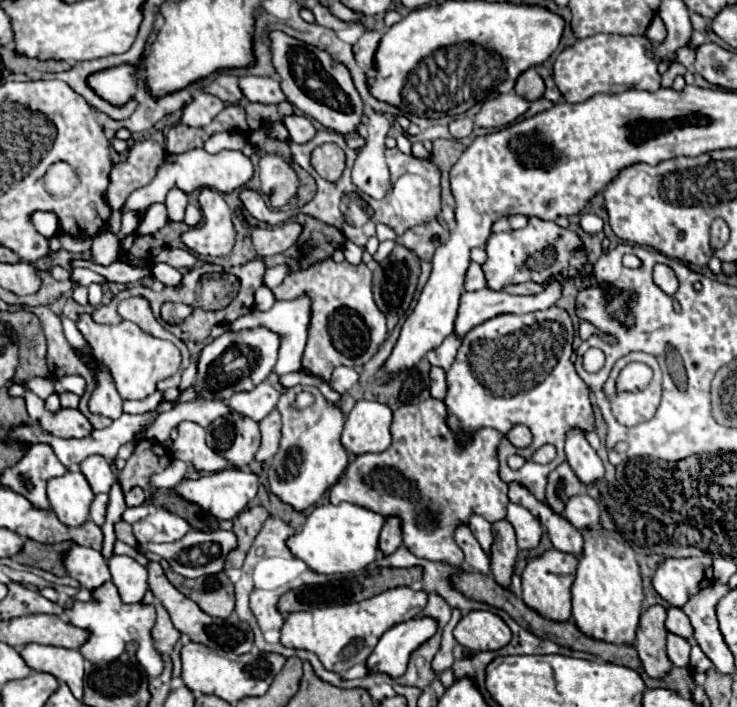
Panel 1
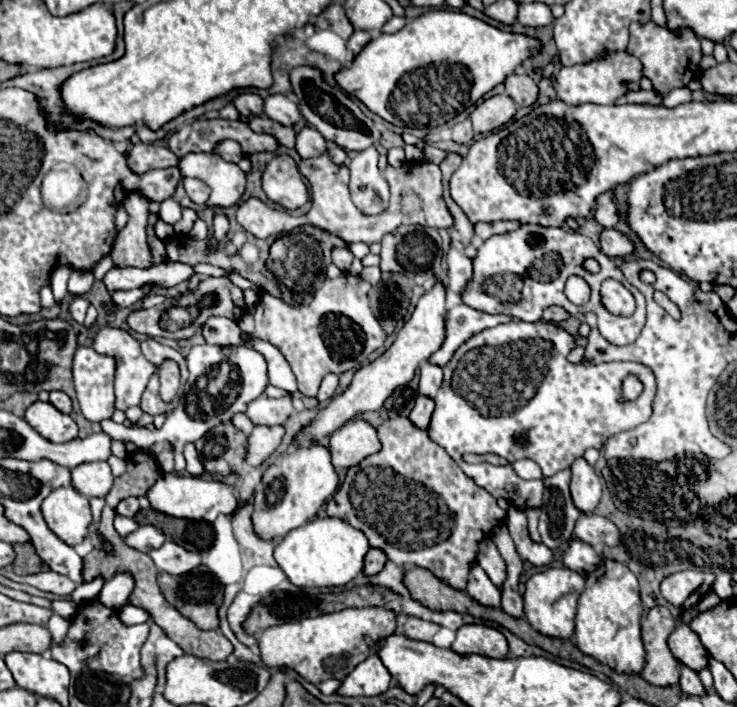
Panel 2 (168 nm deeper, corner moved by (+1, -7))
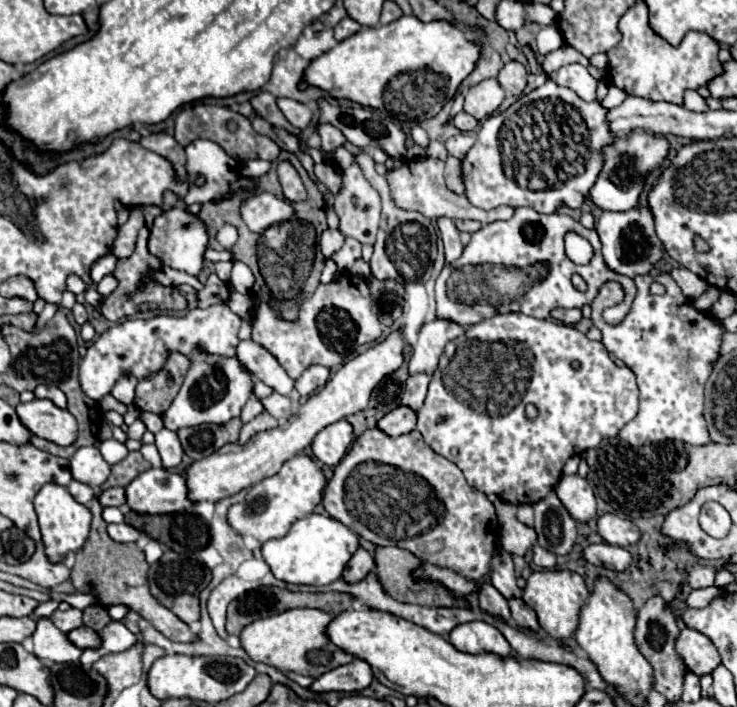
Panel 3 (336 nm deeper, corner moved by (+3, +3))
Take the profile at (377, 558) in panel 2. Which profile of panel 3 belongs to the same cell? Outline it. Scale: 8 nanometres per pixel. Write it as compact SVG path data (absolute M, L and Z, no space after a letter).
M358 548L354 558L348 562L342 578L346 582L360 582L370 570L374 570L374 556L368 550Z

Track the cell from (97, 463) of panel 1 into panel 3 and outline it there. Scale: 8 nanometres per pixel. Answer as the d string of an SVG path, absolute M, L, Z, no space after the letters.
M84 446L84 448L78 448L76 454L70 458L70 470L74 480L80 480L92 488L98 488L106 482L110 474L110 464L102 458L96 446Z

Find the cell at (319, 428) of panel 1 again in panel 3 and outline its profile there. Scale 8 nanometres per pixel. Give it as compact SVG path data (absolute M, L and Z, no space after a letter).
M300 452L294 458L286 460L278 474L268 476L260 480L258 484L254 484L248 490L246 500L240 504L234 504L228 510L228 522L238 534L254 536L260 542L282 538L288 534L290 526L296 520L308 516L322 502L322 492L326 488L326 482L328 480L322 474L322 470L316 466L314 458Z

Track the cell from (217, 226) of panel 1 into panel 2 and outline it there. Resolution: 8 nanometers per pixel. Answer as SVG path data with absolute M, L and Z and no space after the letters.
M218 214L214 218L214 242L220 242L226 238L226 232L228 232L228 218Z

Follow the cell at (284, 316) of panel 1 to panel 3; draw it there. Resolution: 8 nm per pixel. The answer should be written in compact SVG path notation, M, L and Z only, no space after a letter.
M242 340L236 354L238 358L242 358L242 364L254 374L256 380L262 380L278 394L288 396L292 392L294 380L286 374L286 370L282 370L280 362L262 344L254 340Z

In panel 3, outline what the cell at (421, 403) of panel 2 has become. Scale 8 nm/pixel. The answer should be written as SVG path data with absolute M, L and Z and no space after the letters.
M398 406L394 410L390 410L380 422L378 428L384 430L390 436L400 436L400 434L408 434L410 430L416 428L416 412L408 406Z

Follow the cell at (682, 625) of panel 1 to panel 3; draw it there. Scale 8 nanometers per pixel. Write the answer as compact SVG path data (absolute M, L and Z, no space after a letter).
M684 628L678 634L676 652L680 654L688 670L694 670L694 674L698 676L710 674L720 664L720 654L712 640L692 628Z

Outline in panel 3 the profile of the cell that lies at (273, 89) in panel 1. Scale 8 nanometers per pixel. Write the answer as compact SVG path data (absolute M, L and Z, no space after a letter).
M278 98L278 108L294 128L306 128L312 122L312 108L292 98Z

